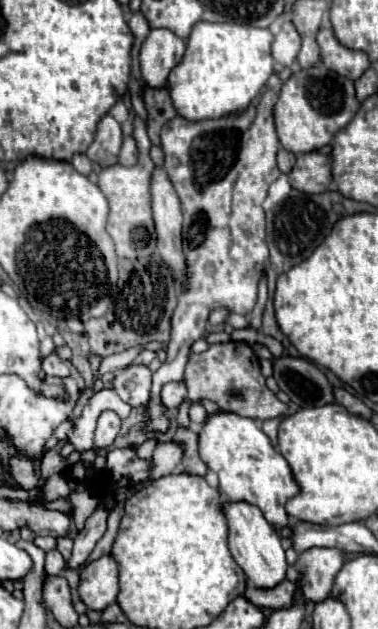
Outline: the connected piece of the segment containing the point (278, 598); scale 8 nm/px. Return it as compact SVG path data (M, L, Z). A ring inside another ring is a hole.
M289 580L281 582L281 586L275 586L273 590L257 590L257 588L247 588L245 590L245 598L249 598L255 606L261 608L291 608L295 602L295 594L297 594L297 586Z

